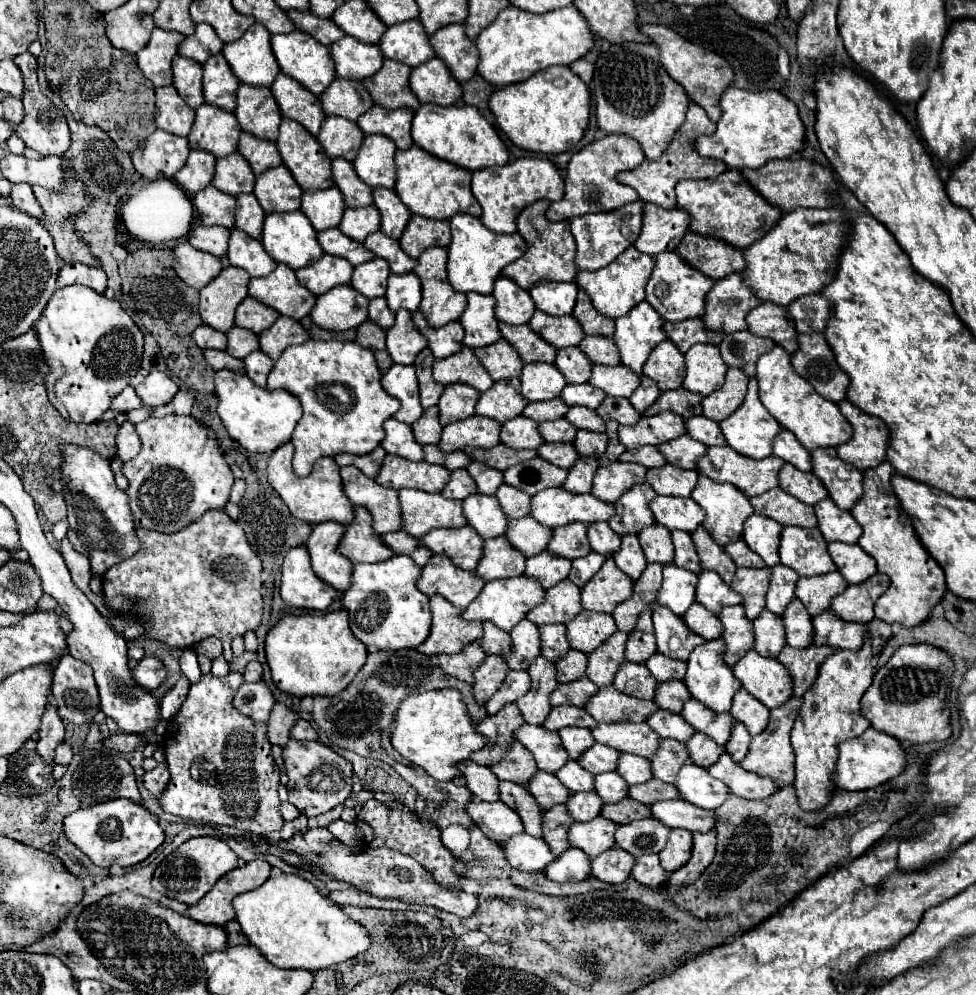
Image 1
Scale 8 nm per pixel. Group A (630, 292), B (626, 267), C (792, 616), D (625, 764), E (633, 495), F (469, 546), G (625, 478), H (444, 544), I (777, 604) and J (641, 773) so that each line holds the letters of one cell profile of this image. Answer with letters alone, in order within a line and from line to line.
A B
C
D J
E
F H
G
I

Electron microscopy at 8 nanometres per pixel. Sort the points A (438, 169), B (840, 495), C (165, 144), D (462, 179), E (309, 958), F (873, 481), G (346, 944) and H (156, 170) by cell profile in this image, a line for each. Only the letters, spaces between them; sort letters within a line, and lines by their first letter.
A D
B
C H
E G
F

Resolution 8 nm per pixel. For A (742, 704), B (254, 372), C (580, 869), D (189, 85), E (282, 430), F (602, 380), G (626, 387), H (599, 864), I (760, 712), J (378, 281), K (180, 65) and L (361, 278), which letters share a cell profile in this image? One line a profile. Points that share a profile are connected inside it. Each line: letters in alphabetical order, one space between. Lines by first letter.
A I
B
C
D K
E
F G
H
J L

